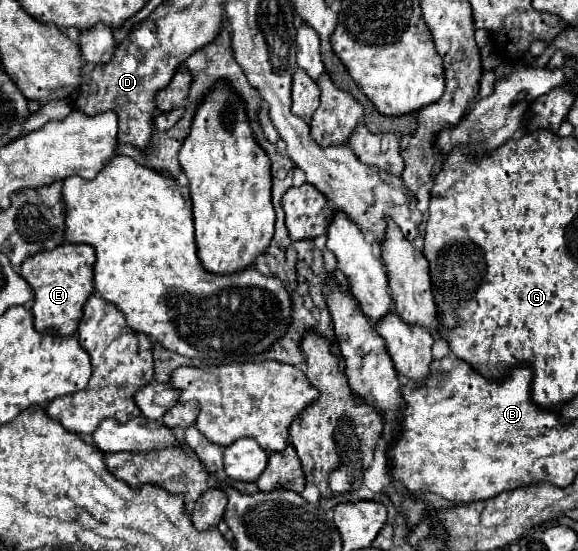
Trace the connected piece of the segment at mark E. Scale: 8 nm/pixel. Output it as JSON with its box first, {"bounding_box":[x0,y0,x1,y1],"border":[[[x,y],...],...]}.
{"bounding_box":[19,245,95,335],"border":[[[59,245],[53,251],[41,251],[21,265],[19,275],[33,287],[35,303],[31,307],[35,327],[39,331],[57,331],[75,335],[83,317],[83,303],[93,293],[93,263],[95,249],[91,245]]]}

